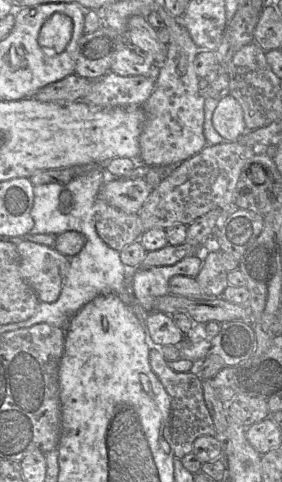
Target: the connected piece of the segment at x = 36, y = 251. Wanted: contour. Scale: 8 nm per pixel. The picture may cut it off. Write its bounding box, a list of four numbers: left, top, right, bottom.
[16,241,70,302]

